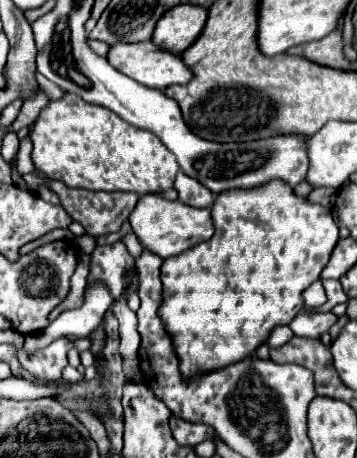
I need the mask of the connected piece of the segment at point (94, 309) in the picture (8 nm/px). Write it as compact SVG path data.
M88 286L84 304L78 310L72 312L62 312L48 328L36 334L26 334L26 344L24 350L28 354L34 354L36 350L42 350L48 346L48 342L54 342L56 338L64 336L78 336L78 338L88 338L98 324L102 322L106 310L112 306L114 298L108 294L104 286Z

